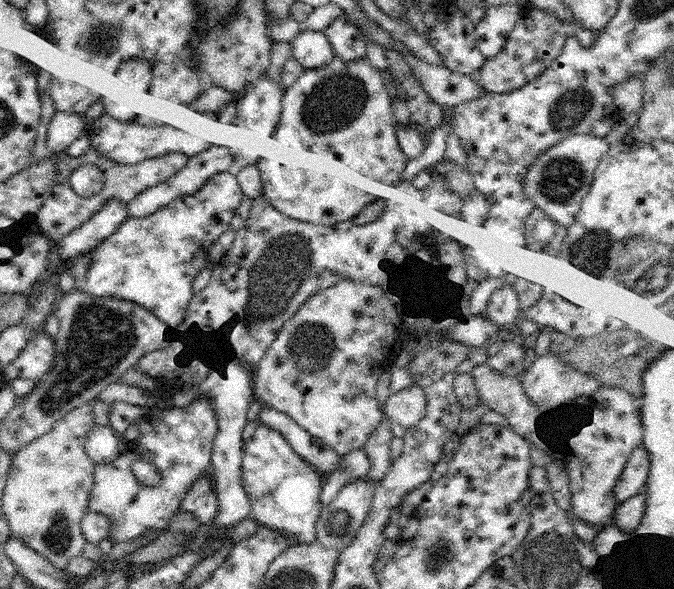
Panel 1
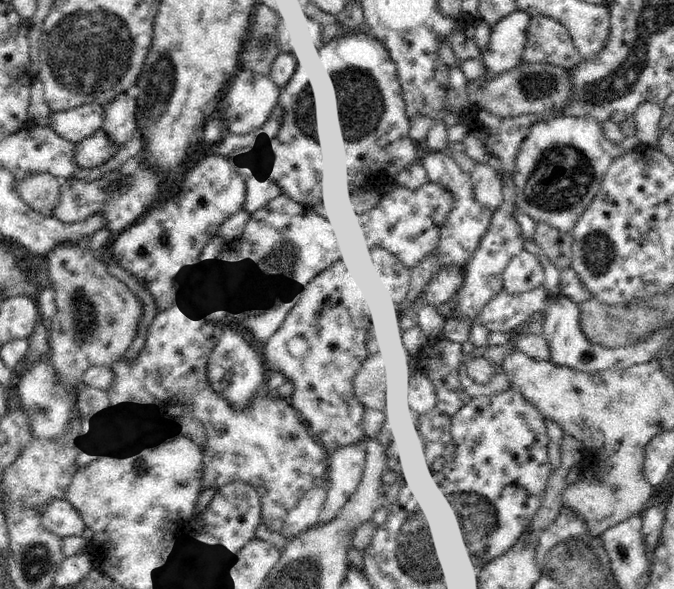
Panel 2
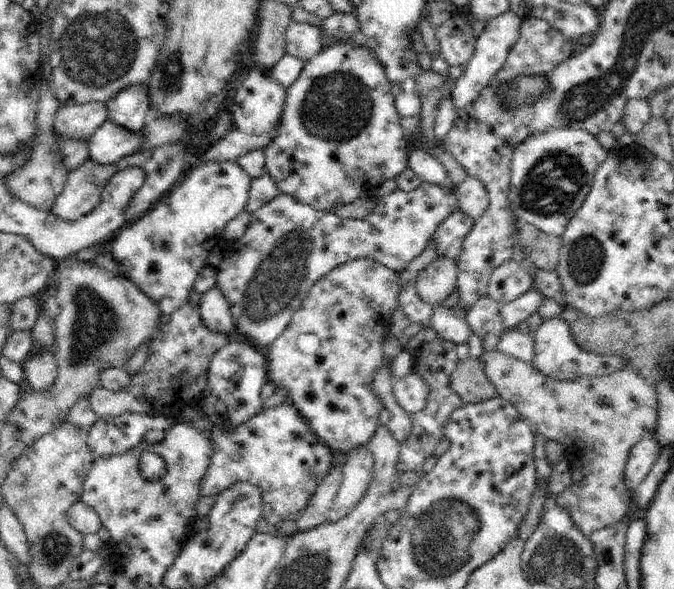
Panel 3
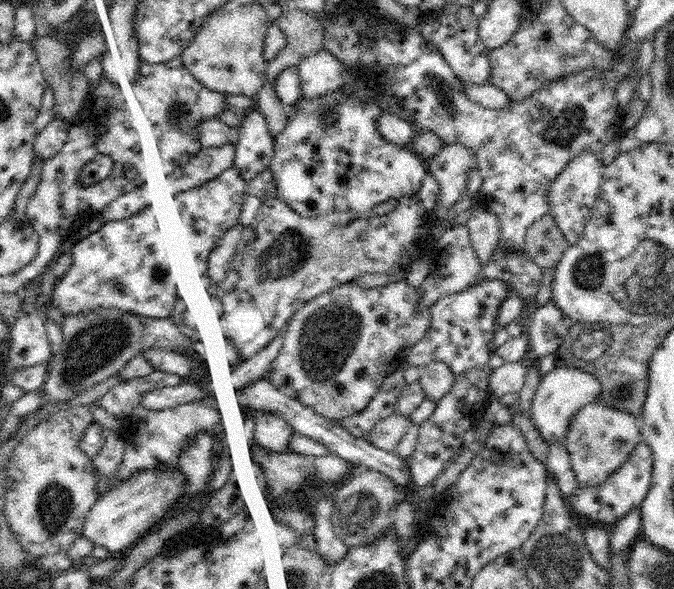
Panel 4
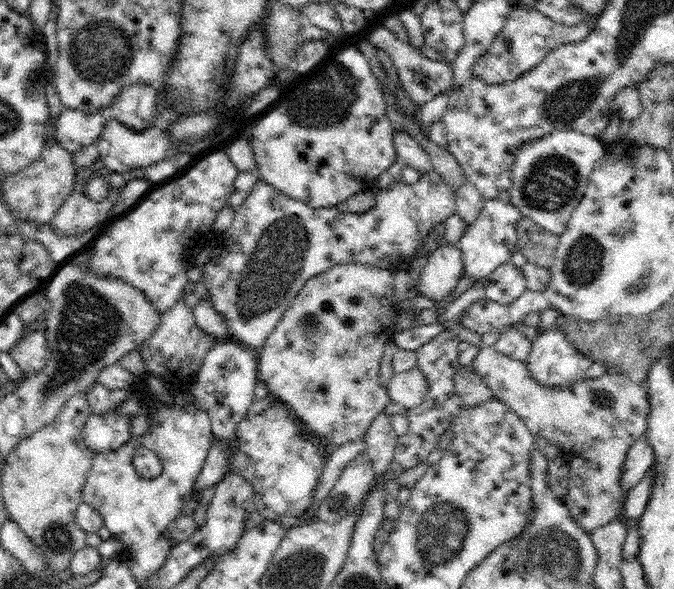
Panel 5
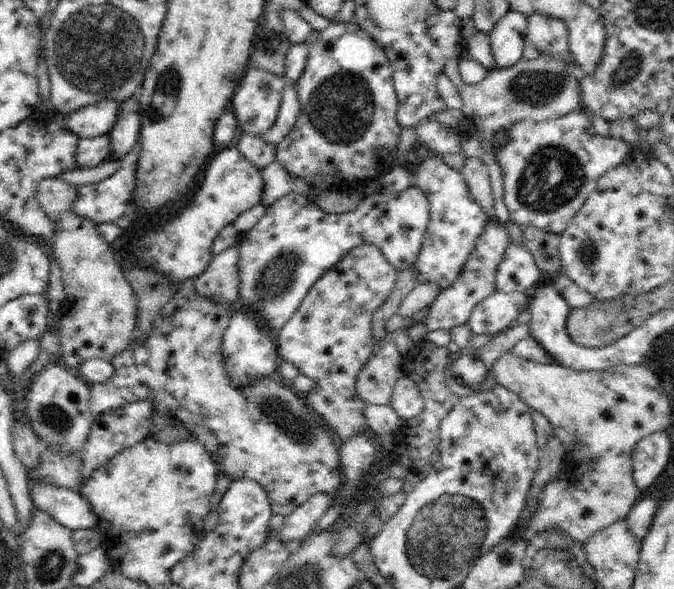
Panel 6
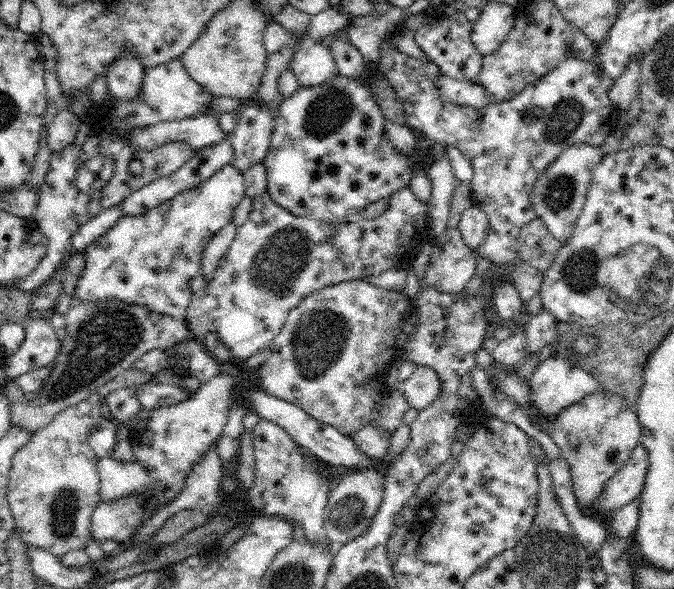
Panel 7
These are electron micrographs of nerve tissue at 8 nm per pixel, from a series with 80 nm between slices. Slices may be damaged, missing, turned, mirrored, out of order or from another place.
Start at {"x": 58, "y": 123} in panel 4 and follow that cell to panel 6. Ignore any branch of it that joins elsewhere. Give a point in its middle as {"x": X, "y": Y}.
{"x": 96, "y": 120}

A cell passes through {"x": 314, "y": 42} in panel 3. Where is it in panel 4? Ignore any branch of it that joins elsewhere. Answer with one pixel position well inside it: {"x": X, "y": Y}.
{"x": 322, "y": 73}

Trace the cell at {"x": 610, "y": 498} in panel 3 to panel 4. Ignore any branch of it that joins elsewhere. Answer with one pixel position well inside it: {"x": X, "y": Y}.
{"x": 600, "y": 440}

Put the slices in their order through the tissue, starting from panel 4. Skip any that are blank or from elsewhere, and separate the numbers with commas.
4, 7, 1, 5, 3, 2, 6

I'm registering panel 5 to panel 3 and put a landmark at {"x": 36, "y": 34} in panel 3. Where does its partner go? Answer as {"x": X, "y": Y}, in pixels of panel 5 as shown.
{"x": 39, "y": 37}

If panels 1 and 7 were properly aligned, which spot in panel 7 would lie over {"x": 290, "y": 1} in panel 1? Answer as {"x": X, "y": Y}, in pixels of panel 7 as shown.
{"x": 286, "y": 10}

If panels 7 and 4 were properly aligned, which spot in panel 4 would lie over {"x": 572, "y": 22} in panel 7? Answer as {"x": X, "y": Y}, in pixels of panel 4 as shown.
{"x": 581, "y": 19}

